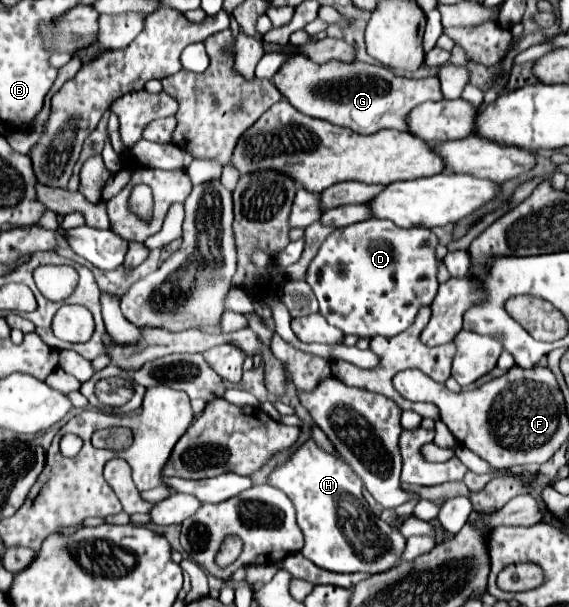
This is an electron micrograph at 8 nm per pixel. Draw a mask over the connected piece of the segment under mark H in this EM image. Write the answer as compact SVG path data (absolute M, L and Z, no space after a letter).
M308 439L284 465L270 475L270 485L288 495L296 507L298 527L306 537L302 555L334 573L384 573L400 563L406 549L402 533L380 521L362 497L362 483L342 459Z

